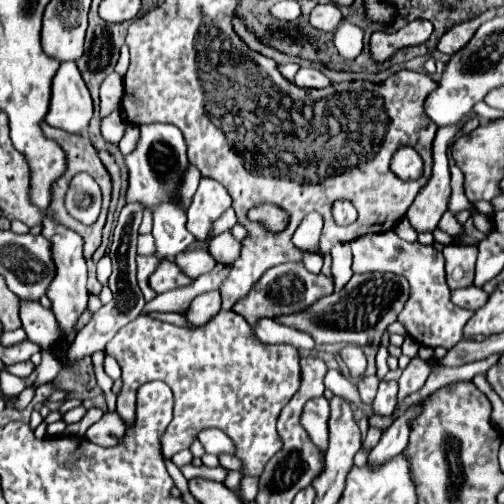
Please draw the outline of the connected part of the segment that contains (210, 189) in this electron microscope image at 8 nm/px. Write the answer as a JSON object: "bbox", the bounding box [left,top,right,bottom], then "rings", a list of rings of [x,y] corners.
{"bbox":[188,178,232,240],"rings":[[[200,178],[198,192],[188,208],[188,230],[198,238],[204,240],[210,230],[212,222],[220,218],[232,206],[232,198],[222,184],[212,178]]]}

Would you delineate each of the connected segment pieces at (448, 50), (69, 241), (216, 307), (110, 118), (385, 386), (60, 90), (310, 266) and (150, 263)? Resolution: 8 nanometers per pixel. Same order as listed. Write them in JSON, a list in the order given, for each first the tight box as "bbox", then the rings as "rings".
[{"bbox":[438,8,502,54],"rings":[[[494,8],[494,10],[486,10],[484,14],[480,14],[478,18],[472,18],[468,22],[462,22],[462,24],[455,25],[450,28],[441,38],[438,40],[438,50],[444,52],[444,54],[454,54],[458,52],[460,48],[464,48],[464,44],[468,44],[468,40],[474,36],[474,32],[478,30],[480,24],[484,24],[486,20],[494,18],[494,16],[502,16],[502,8]]]},{"bbox":[42,218,88,344],"rings":[[[52,218],[42,222],[42,234],[52,242],[52,258],[56,264],[56,278],[48,288],[46,296],[52,300],[56,322],[60,324],[60,344],[70,344],[76,336],[78,318],[88,310],[88,290],[86,288],[88,269],[83,256],[84,242],[74,230],[56,224]]]},{"bbox":[184,292,222,324],"rings":[[[206,292],[196,296],[190,302],[190,308],[186,310],[184,318],[190,324],[206,324],[210,318],[214,318],[222,308],[222,298],[218,292]]]},{"bbox":[100,108,128,146],"rings":[[[116,108],[114,112],[110,112],[108,116],[104,116],[100,120],[100,130],[102,130],[102,138],[114,146],[118,146],[118,142],[122,140],[124,132],[126,132],[128,120],[124,118],[122,108]]]},{"bbox":[372,382,398,416],"rings":[[[380,382],[378,394],[372,402],[372,410],[378,416],[390,416],[396,408],[396,394],[398,394],[398,382]]]},{"bbox":[46,62,92,134],"rings":[[[74,62],[60,64],[52,80],[52,100],[46,122],[54,128],[82,134],[92,118],[92,96]]]},{"bbox":[302,250,322,274],"rings":[[[304,250],[304,258],[302,258],[302,264],[306,266],[306,270],[318,274],[320,268],[322,268],[322,256],[320,254],[314,254],[314,252],[308,252]]]},{"bbox":[136,256,160,302],"rings":[[[138,256],[136,262],[138,262],[138,286],[140,286],[140,290],[142,290],[142,294],[144,294],[146,302],[148,302],[148,300],[152,300],[156,296],[156,292],[148,284],[148,276],[160,264],[160,260],[156,256]]]}]

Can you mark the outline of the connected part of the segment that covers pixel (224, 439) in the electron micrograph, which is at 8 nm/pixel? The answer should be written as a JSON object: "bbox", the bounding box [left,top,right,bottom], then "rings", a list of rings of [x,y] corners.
{"bbox":[200,430,236,456],"rings":[[[204,430],[204,432],[200,432],[200,442],[202,442],[202,446],[206,448],[206,452],[208,454],[214,454],[214,456],[220,456],[220,454],[230,454],[230,456],[234,456],[234,452],[236,452],[236,446],[234,446],[234,442],[222,432],[222,430]]]}

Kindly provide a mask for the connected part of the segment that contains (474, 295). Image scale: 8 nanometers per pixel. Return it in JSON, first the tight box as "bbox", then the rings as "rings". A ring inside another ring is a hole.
{"bbox":[452,286,488,310],"rings":[[[468,286],[468,288],[460,288],[460,290],[452,290],[452,302],[460,308],[468,308],[468,310],[478,310],[482,308],[482,304],[488,300],[488,294],[482,288],[476,286]]]}

